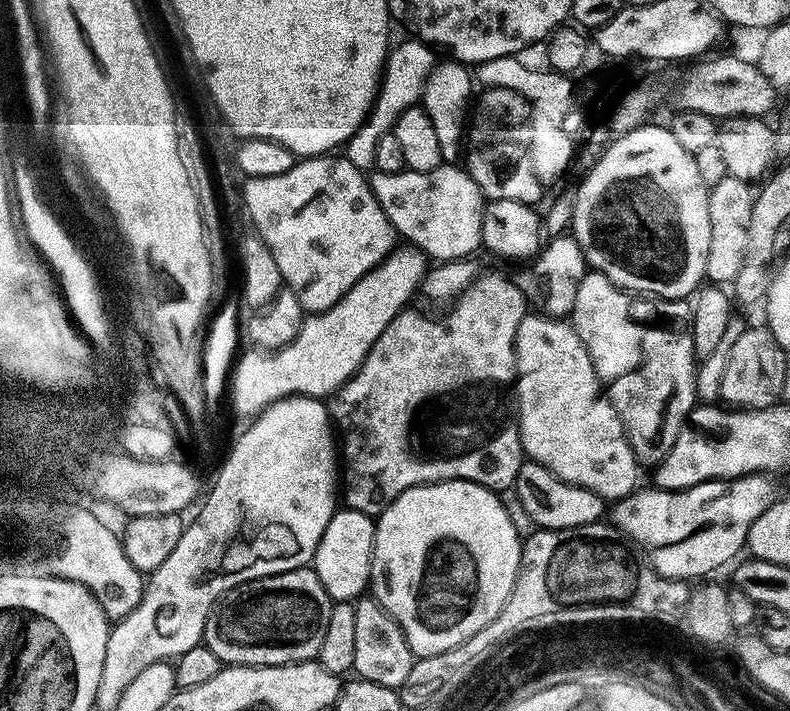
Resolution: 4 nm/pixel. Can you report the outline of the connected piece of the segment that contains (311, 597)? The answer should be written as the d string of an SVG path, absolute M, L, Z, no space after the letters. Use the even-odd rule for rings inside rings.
M311 567L255 580L224 595L218 605L220 632L232 644L252 648L243 663L249 668L277 668L319 661L334 607L326 586Z

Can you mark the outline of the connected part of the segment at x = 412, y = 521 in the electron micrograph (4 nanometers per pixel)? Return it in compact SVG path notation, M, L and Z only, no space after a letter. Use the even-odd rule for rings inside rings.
M468 480L406 490L376 520L371 595L404 632L416 658L463 648L503 614L524 548L499 495Z

